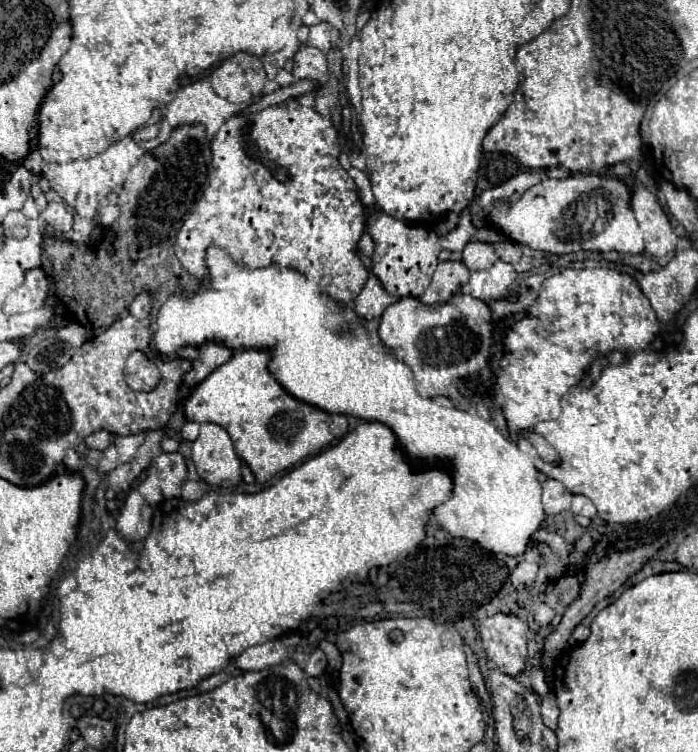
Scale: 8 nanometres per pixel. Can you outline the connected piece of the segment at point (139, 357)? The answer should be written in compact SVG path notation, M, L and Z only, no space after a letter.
M131 352L123 364L123 382L135 392L147 392L157 384L157 370L143 352Z

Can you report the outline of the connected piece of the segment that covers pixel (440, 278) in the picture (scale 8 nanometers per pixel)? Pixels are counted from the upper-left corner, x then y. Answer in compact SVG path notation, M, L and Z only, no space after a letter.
M439 262L439 268L435 270L435 276L427 288L427 292L421 296L425 304L439 304L449 302L469 280L469 268L461 262Z

